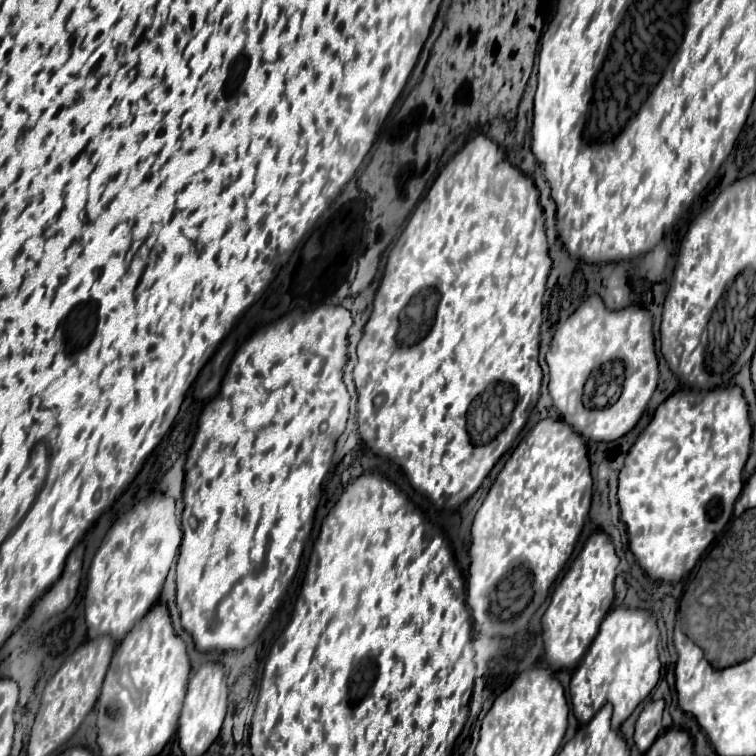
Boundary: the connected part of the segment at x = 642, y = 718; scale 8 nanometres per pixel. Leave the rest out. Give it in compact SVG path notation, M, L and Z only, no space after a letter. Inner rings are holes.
M653 700L641 710L635 724L635 744L641 752L647 752L653 740L663 732L663 724L661 724L663 708L665 708L663 700Z

